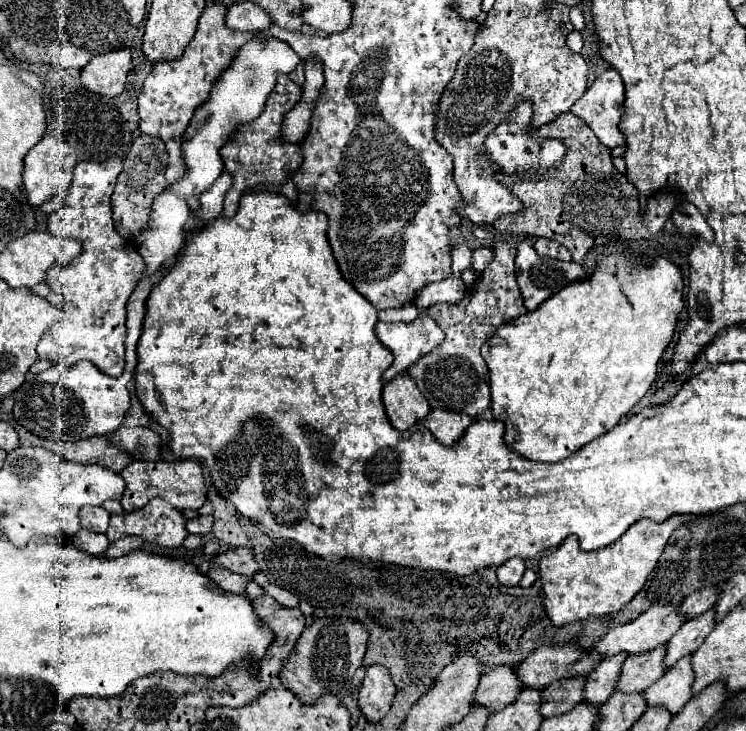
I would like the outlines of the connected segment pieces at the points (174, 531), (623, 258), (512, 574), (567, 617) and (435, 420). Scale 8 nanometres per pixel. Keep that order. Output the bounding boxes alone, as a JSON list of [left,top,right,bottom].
[[105,498,189,548],[481,252,683,462],[497,558,525,586],[539,516,691,626],[419,410,473,446]]

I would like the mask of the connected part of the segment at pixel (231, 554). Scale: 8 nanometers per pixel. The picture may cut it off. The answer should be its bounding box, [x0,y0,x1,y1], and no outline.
[211,548,259,576]

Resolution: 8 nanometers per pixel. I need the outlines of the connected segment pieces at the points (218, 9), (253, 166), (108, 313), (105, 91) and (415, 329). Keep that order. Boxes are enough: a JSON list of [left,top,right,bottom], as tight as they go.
[[139,4,255,184],[221,76,301,216],[37,158,145,376],[81,50,131,98],[377,314,443,382]]

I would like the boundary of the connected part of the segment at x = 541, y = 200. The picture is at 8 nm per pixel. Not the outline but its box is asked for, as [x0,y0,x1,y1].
[495,112,681,262]

